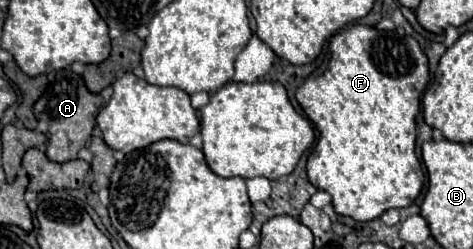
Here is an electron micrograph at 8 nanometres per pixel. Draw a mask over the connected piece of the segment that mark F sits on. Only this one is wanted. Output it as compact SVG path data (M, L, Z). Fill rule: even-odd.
M351 25L331 37L329 59L305 81L309 91L297 91L295 97L319 129L319 141L307 157L309 181L333 197L333 207L339 215L353 217L355 221L371 221L387 209L409 207L417 199L425 175L415 155L415 117L427 83L427 57L419 43L401 31Z

